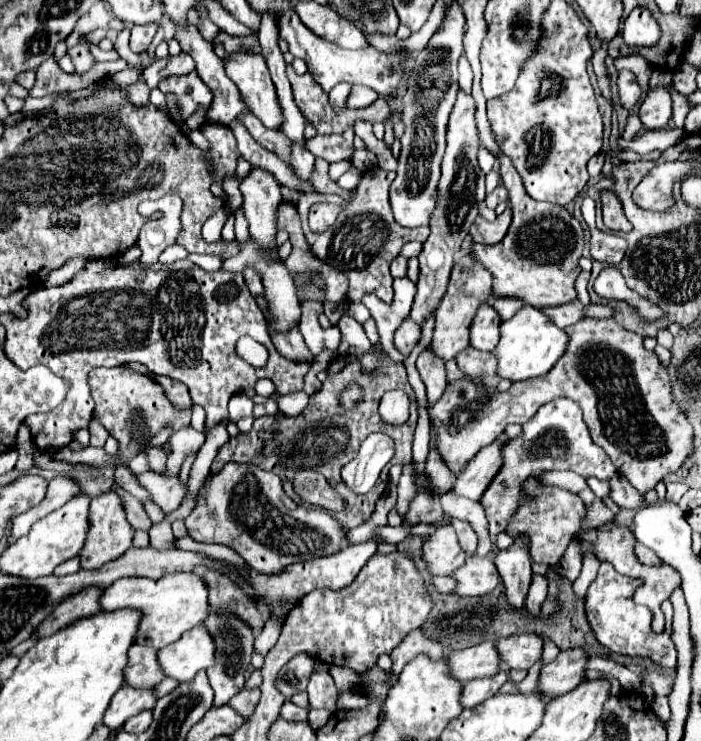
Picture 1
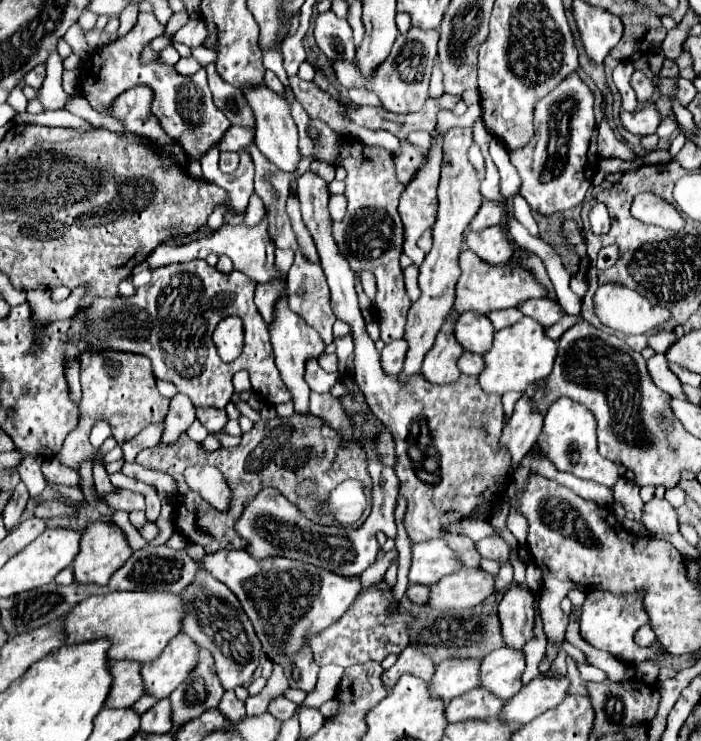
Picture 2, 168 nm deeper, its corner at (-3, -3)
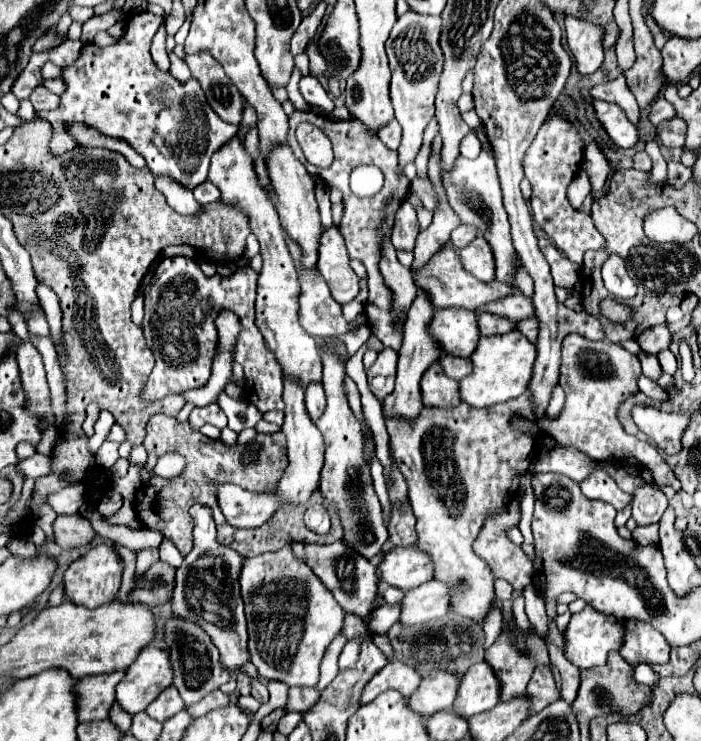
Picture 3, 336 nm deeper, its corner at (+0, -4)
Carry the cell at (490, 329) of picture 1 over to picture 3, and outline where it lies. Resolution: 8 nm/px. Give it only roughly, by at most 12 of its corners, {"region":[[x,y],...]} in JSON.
{"region":[[439,308],[429,334],[445,354],[469,358],[479,340],[477,316]]}

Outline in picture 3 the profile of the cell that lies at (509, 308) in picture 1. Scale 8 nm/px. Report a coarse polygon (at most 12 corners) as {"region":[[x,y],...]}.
{"region":[[491,314],[479,316],[479,334],[495,336],[513,330],[513,322]]}

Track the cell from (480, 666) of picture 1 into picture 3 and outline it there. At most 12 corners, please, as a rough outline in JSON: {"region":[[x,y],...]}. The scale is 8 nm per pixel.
{"region":[[429,672],[409,708],[429,718],[449,710],[459,678],[451,672]]}

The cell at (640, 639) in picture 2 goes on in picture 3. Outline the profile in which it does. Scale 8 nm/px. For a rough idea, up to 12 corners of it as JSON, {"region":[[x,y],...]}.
{"region":[[625,620],[621,656],[665,664],[667,640],[641,620]]}

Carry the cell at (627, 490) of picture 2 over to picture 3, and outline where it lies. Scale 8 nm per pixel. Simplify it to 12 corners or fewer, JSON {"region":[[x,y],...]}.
{"region":[[659,524],[637,528],[633,538],[642,546],[659,542]]}

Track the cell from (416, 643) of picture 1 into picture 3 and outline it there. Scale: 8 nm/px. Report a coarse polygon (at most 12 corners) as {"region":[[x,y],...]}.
{"region":[[399,660],[387,662],[367,682],[361,704],[385,690],[409,698],[421,676]]}

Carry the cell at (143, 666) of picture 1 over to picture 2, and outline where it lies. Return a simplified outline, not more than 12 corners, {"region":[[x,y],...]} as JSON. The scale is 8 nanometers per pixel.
{"region":[[116,661],[106,707],[132,707],[144,695],[142,663]]}

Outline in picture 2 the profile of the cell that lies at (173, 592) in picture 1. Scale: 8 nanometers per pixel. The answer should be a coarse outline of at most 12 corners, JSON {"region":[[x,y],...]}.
{"region":[[112,591],[64,617],[66,645],[108,635],[110,659],[148,663],[182,633],[166,591]]}

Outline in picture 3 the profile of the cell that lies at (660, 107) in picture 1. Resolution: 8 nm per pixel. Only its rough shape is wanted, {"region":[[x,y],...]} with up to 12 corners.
{"region":[[593,100],[615,146],[637,144],[638,128],[617,104]]}

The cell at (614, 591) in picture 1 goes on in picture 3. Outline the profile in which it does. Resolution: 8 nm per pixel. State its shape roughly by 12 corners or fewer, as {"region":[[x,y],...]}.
{"region":[[591,606],[571,616],[565,658],[603,666],[623,644],[623,622]]}

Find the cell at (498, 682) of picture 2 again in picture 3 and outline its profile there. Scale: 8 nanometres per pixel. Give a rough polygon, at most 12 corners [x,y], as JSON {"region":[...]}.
{"region":[[487,662],[461,678],[453,712],[471,718],[499,702]]}

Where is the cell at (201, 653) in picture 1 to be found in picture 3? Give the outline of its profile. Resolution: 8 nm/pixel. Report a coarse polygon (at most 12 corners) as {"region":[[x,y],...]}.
{"region":[[147,646],[117,684],[117,704],[145,710],[171,686],[167,650]]}

